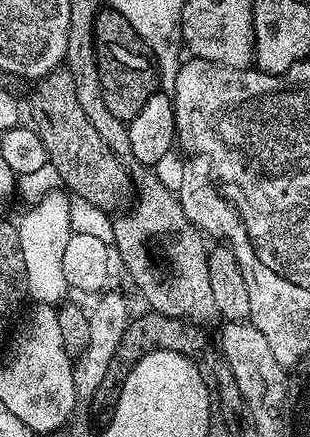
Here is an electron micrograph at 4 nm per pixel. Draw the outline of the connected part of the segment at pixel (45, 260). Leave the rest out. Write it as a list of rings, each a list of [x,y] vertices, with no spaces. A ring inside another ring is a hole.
[[[56,189],[54,191],[50,191],[48,195],[45,197],[41,197],[41,201],[39,203],[34,204],[30,209],[31,211],[27,211],[23,215],[23,220],[18,220],[17,226],[19,229],[19,240],[21,241],[21,257],[25,257],[25,273],[27,274],[27,293],[30,298],[34,300],[36,304],[39,305],[59,305],[64,302],[68,298],[69,288],[66,283],[65,274],[64,274],[64,252],[65,247],[69,245],[69,241],[71,239],[71,200],[72,196],[68,194],[66,190],[63,189]]]

